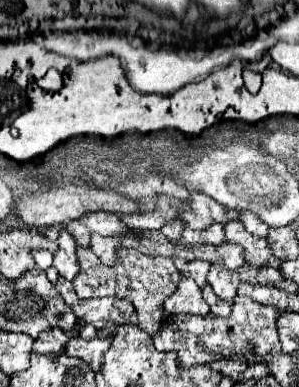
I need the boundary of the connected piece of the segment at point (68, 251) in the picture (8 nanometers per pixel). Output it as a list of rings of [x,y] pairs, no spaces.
[[[61,227],[61,235],[59,235],[59,251],[55,253],[53,259],[53,267],[59,271],[59,275],[67,281],[73,281],[79,273],[79,261],[75,255],[75,239],[65,231],[65,227]]]

